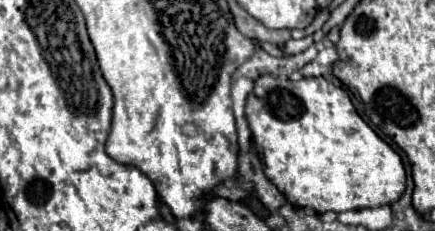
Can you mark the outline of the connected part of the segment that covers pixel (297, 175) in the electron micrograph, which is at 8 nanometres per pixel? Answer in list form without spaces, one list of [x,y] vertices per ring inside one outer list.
[[[274,75],[258,77],[246,103],[246,119],[254,145],[258,147],[258,155],[262,155],[266,177],[286,195],[290,203],[298,207],[312,207],[316,213],[382,207],[396,203],[406,189],[406,169],[402,157],[356,113],[350,95],[324,77],[300,81]]]

